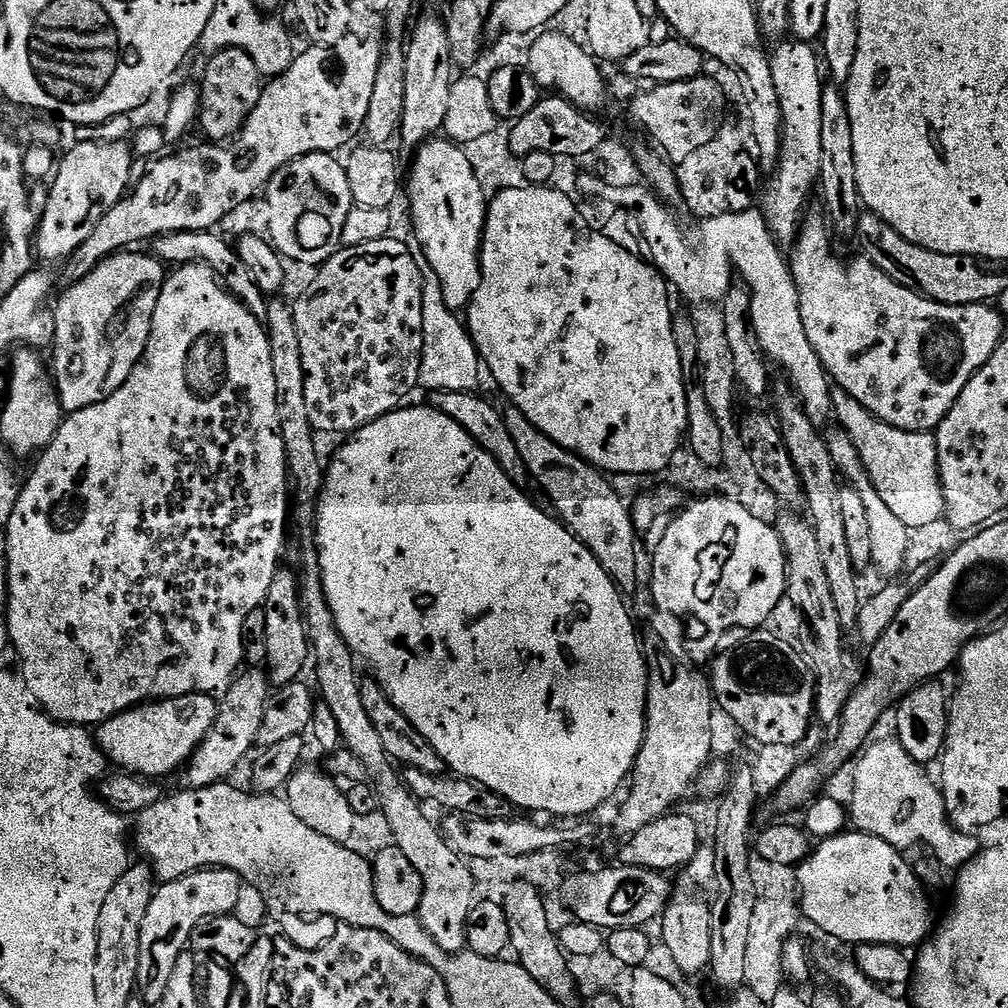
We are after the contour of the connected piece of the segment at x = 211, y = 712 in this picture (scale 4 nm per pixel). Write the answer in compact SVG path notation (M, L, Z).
M192 692L188 696L175 696L169 700L145 702L135 708L128 708L125 712L112 716L95 729L94 739L103 750L105 757L117 769L128 774L135 774L141 778L160 778L171 772L179 773L188 759L196 753L196 748L206 738L210 726L216 720L217 701L211 695L203 692Z

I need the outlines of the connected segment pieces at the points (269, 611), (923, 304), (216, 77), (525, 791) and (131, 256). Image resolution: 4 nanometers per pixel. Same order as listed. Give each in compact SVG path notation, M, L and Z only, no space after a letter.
M284 568L277 569L260 611L266 625L266 676L271 685L284 687L301 677L299 674L310 658L308 632L300 609L299 583L294 572L292 574Z
M810 216L799 225L794 237L794 243L791 245L793 248L792 256L790 254L790 267L792 269L792 281L794 281L798 290L798 306L802 314L802 326L806 330L806 338L810 338L810 346L814 346L814 354L818 354L831 383L839 391L845 392L850 398L854 398L867 412L874 414L882 422L907 432L932 432L940 425L942 418L946 418L950 406L954 406L954 402L958 398L958 394L962 394L966 382L970 382L970 378L992 357L1000 341L1005 339L1005 317L999 315L997 309L988 304L950 306L949 304L939 304L933 300L926 300L924 296L911 292L908 288L898 286L893 280L886 278L886 274L882 274L882 270L878 270L878 266L874 266L869 260L863 258L857 258L857 260L850 261L849 264L843 264L832 253L832 248L828 245L829 225L823 219L820 221L818 217Z
M226 48L207 57L204 77L198 83L200 110L198 128L212 142L228 142L235 137L241 126L254 110L262 91L262 77L254 66L251 56L241 48Z
M425 406L425 408L404 408L397 407L380 416L374 422L362 426L358 431L351 433L348 440L336 452L332 465L327 465L324 473L324 483L320 490L320 500L316 504L316 553L320 559L320 577L324 583L324 593L328 599L330 610L334 614L334 622L342 634L342 638L350 645L353 653L361 661L368 660L372 672L376 675L375 683L379 685L385 696L391 700L392 705L404 715L422 734L422 738L440 755L441 760L449 769L452 768L457 777L471 780L472 783L480 785L481 788L493 792L501 799L508 801L513 809L525 808L528 812L545 812L548 816L576 816L572 818L584 818L595 808L600 808L616 791L625 787L626 781L631 777L632 770L636 766L636 759L640 753L640 747L644 745L644 727L648 721L648 666L646 663L646 652L640 649L640 640L636 637L636 628L632 625L632 616L624 605L625 597L622 595L615 582L602 568L594 554L580 540L568 531L559 519L551 518L544 512L539 512L526 497L520 493L521 489L512 483L511 478L502 471L498 462L488 451L474 443L470 434L462 430L446 414L442 414L436 408Z
M121 250L114 256L106 257L74 286L63 289L61 296L64 297L56 304L50 345L52 351L50 375L56 386L60 407L65 413L77 412L86 406L102 402L110 391L108 383L112 380L116 360L136 362L144 355L144 347L148 344L148 336L152 333L152 319L160 297L160 287L166 279L166 268L155 256L151 254L143 256L136 251L140 250Z

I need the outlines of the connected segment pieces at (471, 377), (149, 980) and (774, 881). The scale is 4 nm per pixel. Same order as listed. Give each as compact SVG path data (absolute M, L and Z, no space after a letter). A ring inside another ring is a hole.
M436 290L425 291L421 295L420 305L422 306L422 346L418 369L419 387L428 388L429 393L473 391L477 387L475 384L480 372L482 376L482 368L478 363L476 347L461 317L447 308L439 291Z
M214 868L191 872L188 876L161 883L153 891L152 901L146 910L146 918L140 931L140 957L136 975L138 996L145 1005L159 1005L166 994L174 966L178 958L185 955L195 928L212 917L235 913L241 885L242 881L235 872Z
M757 856L751 857L749 870L755 880L758 899L752 913L751 944L746 952L745 960L745 983L751 995L759 1003L769 1004L776 996L776 992L781 990L784 946L793 935L792 930L796 926L795 918L796 916L798 918L800 914L799 907L792 906L789 896L789 893L797 893L799 877L795 867L766 862Z

